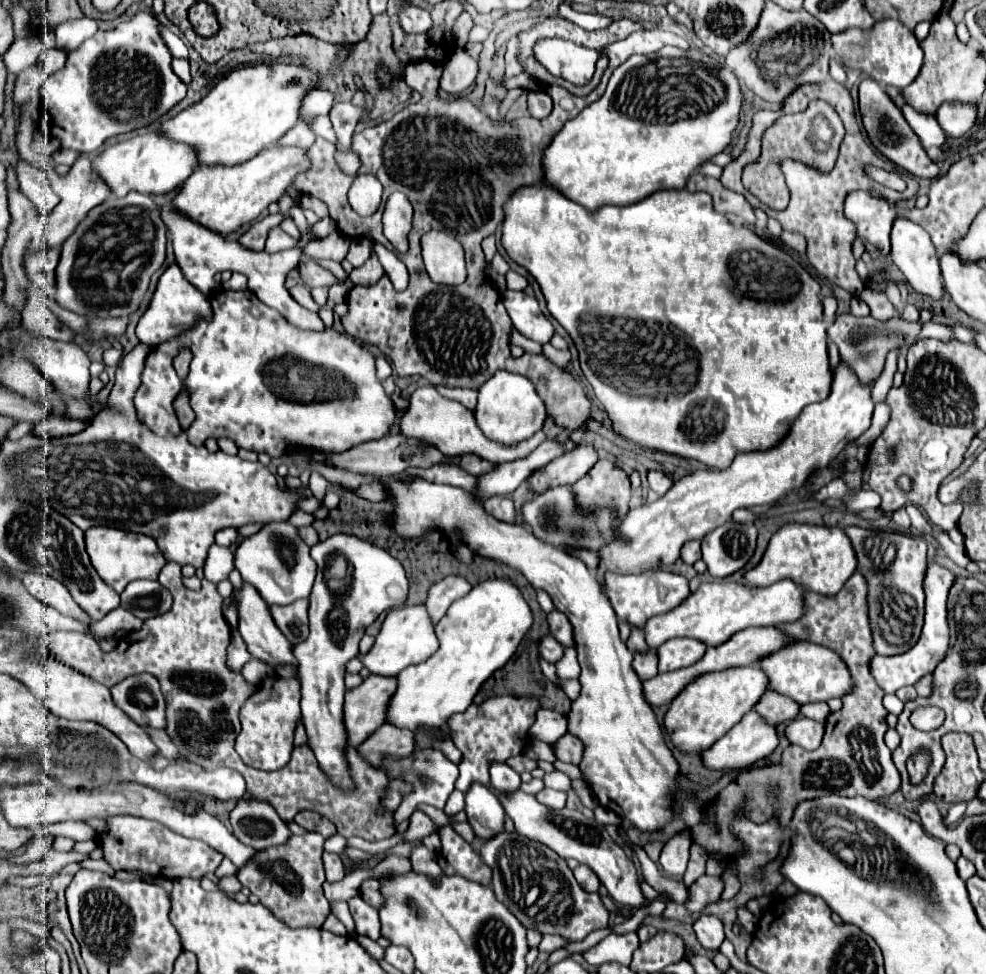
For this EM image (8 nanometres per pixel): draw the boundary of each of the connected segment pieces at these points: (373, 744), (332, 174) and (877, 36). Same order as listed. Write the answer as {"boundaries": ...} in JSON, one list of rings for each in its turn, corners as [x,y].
{"boundaries":[[[[383,724],[379,730],[375,730],[375,734],[359,744],[357,750],[363,754],[363,758],[367,758],[367,762],[371,762],[371,766],[379,766],[379,770],[383,770],[383,754],[395,754],[395,758],[399,758],[399,754],[411,754],[415,748],[413,736],[415,734],[409,730]]],[[[317,138],[313,142],[313,146],[307,150],[307,158],[311,158],[311,170],[305,170],[303,174],[297,174],[295,178],[295,188],[303,194],[309,194],[309,196],[315,196],[319,200],[323,200],[327,206],[329,206],[329,216],[333,220],[337,220],[339,224],[339,230],[351,238],[359,238],[359,236],[365,236],[367,232],[371,232],[371,236],[375,238],[375,242],[381,242],[383,246],[387,246],[389,250],[393,250],[391,242],[383,236],[383,226],[381,226],[381,210],[377,210],[373,216],[369,218],[363,218],[359,216],[347,202],[347,192],[353,184],[353,178],[343,174],[339,170],[339,166],[335,164],[335,158],[333,158],[333,152],[331,152],[331,142],[323,140],[323,138]]],[[[885,18],[875,22],[875,26],[869,30],[843,30],[839,34],[833,34],[831,40],[837,56],[847,68],[857,68],[869,74],[881,86],[909,86],[917,78],[923,64],[923,50],[919,46],[919,40],[899,20]]]]}

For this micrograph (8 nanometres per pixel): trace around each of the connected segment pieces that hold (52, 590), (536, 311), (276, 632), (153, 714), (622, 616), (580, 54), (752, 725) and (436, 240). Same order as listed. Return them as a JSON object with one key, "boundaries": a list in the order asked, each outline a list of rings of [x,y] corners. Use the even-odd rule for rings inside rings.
{"boundaries":[[[[27,572],[21,576],[21,582],[25,584],[25,588],[39,598],[41,602],[53,606],[55,610],[59,610],[65,616],[71,618],[79,618],[81,622],[91,622],[91,618],[87,618],[87,614],[83,614],[83,608],[71,598],[69,590],[55,578],[47,576],[47,574],[37,574],[37,572]]],[[[505,290],[503,292],[503,304],[507,308],[507,314],[513,322],[513,326],[527,338],[545,344],[553,336],[551,322],[543,316],[535,296],[529,296],[525,292]]],[[[243,582],[243,586],[239,590],[233,590],[233,596],[235,596],[235,602],[237,602],[235,608],[237,608],[237,618],[239,618],[237,620],[237,630],[239,630],[241,638],[245,640],[251,656],[259,658],[259,660],[265,660],[271,666],[277,666],[279,662],[295,662],[293,654],[291,654],[291,644],[281,634],[281,630],[275,626],[275,622],[271,618],[271,612],[269,612],[269,606],[263,602],[259,592],[251,584]]],[[[153,674],[127,676],[111,688],[113,702],[137,724],[165,728],[165,700]]],[[[655,568],[645,574],[627,574],[627,576],[605,574],[605,590],[607,590],[605,594],[609,596],[619,620],[641,628],[651,616],[669,612],[675,606],[679,606],[689,596],[689,580],[685,576],[663,572]]],[[[557,38],[535,42],[533,54],[553,76],[573,82],[575,86],[585,86],[591,80],[599,58],[599,52],[595,50]]],[[[751,710],[723,738],[719,738],[719,742],[715,742],[715,746],[703,750],[701,764],[707,770],[717,770],[717,772],[727,772],[727,770],[733,770],[733,768],[745,768],[745,766],[751,766],[757,760],[765,758],[767,754],[771,754],[777,748],[777,742],[779,740],[777,740],[775,728],[769,726],[769,724],[765,724],[761,720],[761,716],[755,714],[755,710]]],[[[439,230],[421,238],[422,258],[429,278],[437,284],[459,284],[465,280],[465,258],[461,244]]]]}

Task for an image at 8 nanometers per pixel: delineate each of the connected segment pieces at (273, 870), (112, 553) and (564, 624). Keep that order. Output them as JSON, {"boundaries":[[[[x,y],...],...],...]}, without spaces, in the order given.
{"boundaries":[[[[309,832],[303,836],[291,836],[283,846],[273,846],[255,852],[255,858],[237,870],[237,880],[259,898],[259,902],[275,914],[283,924],[293,928],[313,926],[319,928],[329,916],[329,902],[323,896],[321,884],[325,882],[323,870],[323,842],[321,834]]],[[[93,526],[85,530],[85,544],[87,544],[87,554],[91,558],[93,568],[97,574],[103,578],[105,584],[109,584],[113,590],[123,592],[125,586],[133,580],[147,578],[147,580],[157,580],[161,568],[165,566],[165,558],[161,550],[157,548],[155,540],[137,534],[137,532],[125,532],[117,528],[107,528],[107,526]]],[[[553,610],[547,614],[547,622],[549,622],[549,630],[553,634],[553,638],[561,644],[561,646],[575,646],[573,642],[573,628],[567,620],[567,616],[559,614],[559,610]]]]}

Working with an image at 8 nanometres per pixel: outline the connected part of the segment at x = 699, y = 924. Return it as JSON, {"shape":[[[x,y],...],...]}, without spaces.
{"shape":[[[703,914],[703,916],[693,924],[693,930],[695,930],[695,934],[697,934],[697,940],[699,940],[705,948],[717,950],[717,948],[721,946],[721,942],[725,940],[723,924],[721,924],[721,920],[715,918],[715,916]]]}

